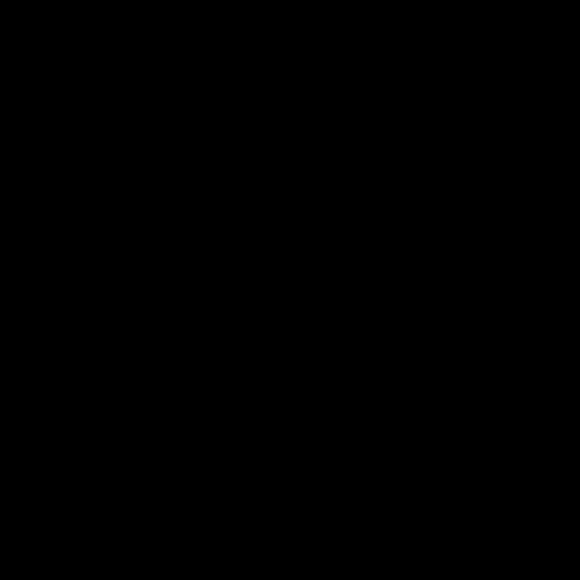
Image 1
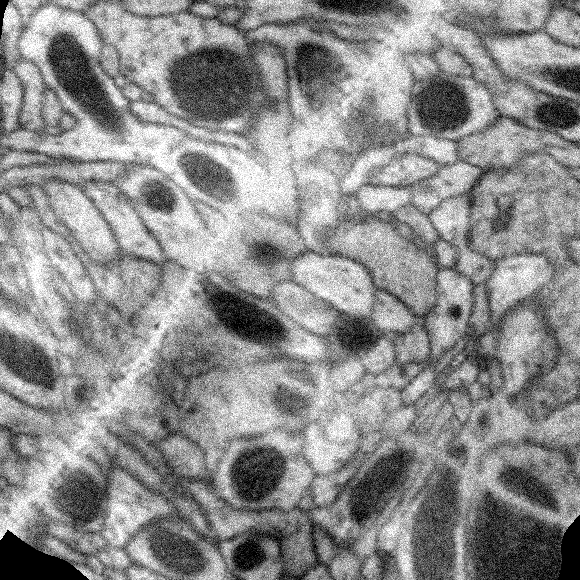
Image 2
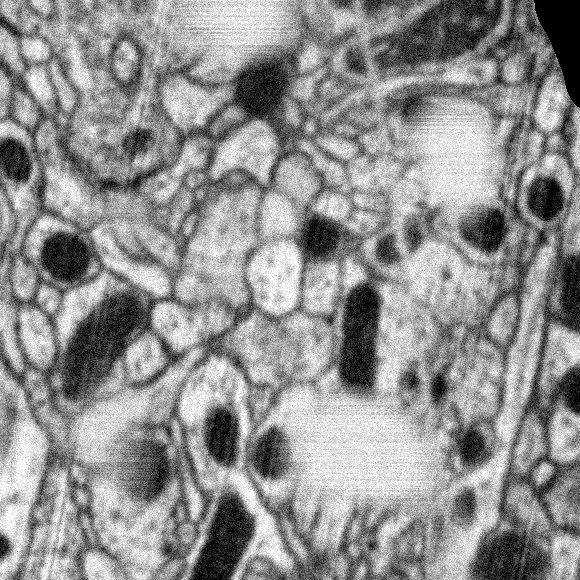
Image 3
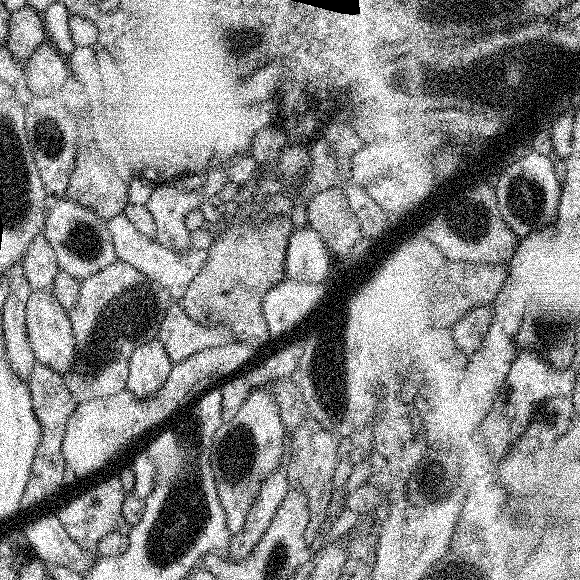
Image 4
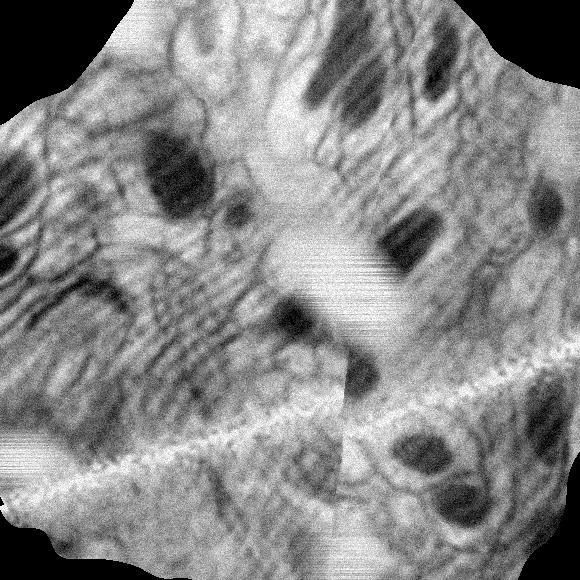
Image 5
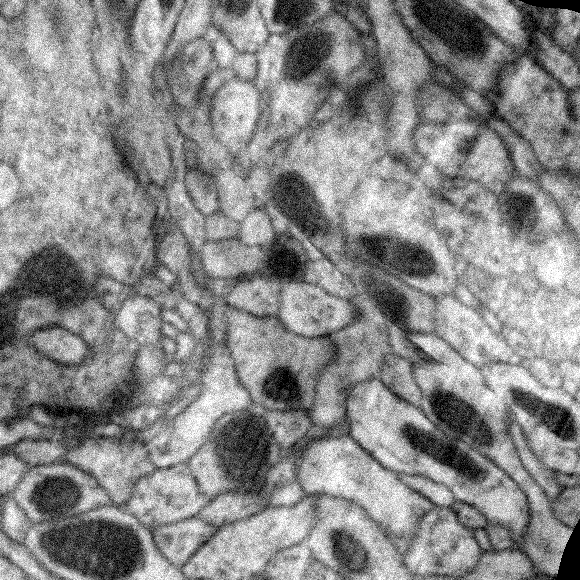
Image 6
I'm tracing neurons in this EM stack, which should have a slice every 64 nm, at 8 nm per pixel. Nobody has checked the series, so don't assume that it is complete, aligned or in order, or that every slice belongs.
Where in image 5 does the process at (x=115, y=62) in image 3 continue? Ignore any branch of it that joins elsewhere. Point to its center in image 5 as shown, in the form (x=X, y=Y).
(x=64, y=372)

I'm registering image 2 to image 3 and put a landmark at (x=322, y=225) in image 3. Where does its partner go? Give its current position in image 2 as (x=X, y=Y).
(x=362, y=340)

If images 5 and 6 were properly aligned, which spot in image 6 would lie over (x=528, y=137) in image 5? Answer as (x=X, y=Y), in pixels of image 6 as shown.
(x=553, y=292)

